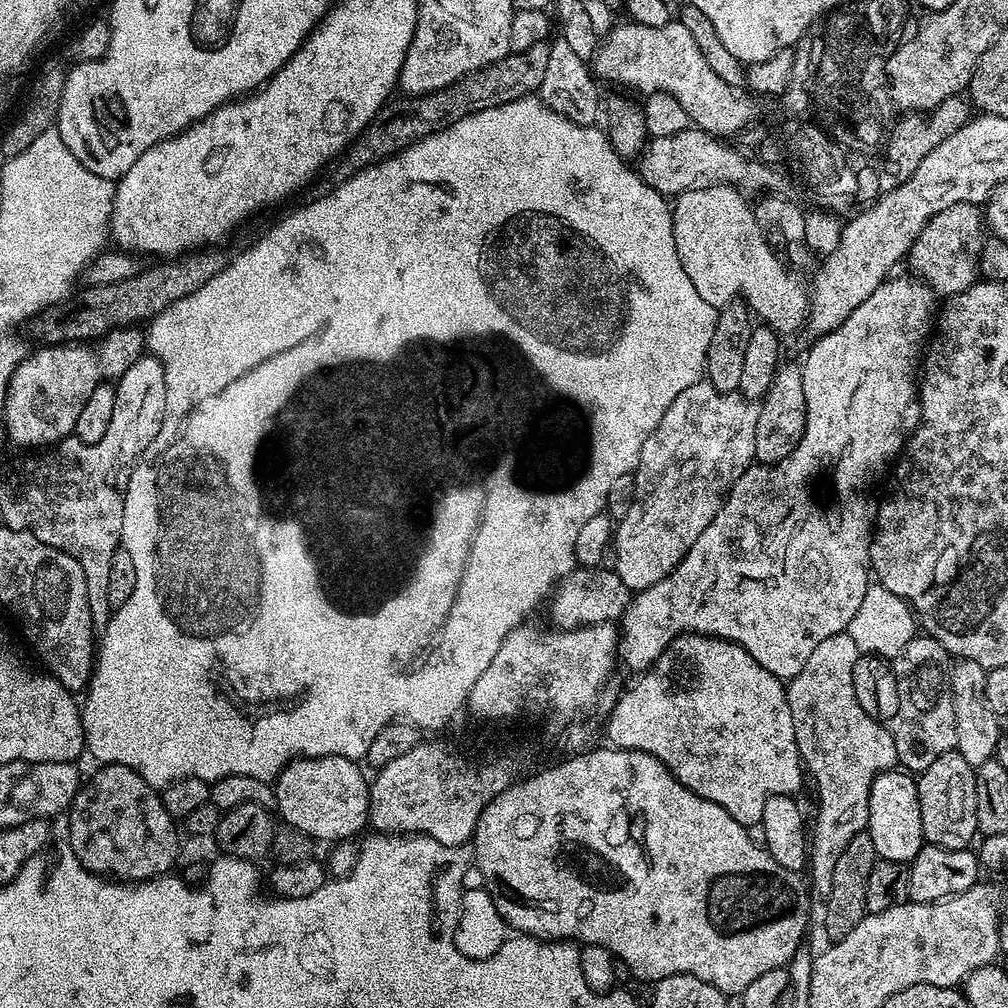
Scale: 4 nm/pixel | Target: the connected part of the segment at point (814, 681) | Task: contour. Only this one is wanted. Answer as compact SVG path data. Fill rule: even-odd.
M847 631L826 638L810 654L802 674L787 681L790 718L803 767L816 787L816 825L810 828L807 869L812 870L810 892L820 902L830 898L830 882L838 857L854 834L865 831L870 810L870 786L878 774L897 767L894 738L871 712L858 706L854 694L854 662L861 655Z

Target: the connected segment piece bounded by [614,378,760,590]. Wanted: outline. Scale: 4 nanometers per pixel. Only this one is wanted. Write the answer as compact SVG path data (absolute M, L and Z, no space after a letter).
M702 378L694 386L680 389L678 398L670 402L662 422L650 430L650 438L642 442L642 454L638 458L636 477L636 497L630 514L619 521L614 532L614 570L629 590L639 590L654 586L666 578L678 562L698 542L702 530L714 522L718 510L724 504L734 482L747 468L753 467L754 430L758 426L759 407L739 391L720 392L707 379Z

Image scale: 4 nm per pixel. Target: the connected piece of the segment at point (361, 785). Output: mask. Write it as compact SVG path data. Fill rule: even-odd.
M305 756L299 760L289 760L286 767L274 781L276 789L275 811L287 827L302 830L310 834L314 842L332 840L331 842L348 842L359 834L368 824L369 777L364 777L365 769L355 760L341 756Z

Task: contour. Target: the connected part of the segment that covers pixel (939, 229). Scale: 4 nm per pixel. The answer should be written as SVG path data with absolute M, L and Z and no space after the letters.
M958 202L931 216L908 252L906 264L923 280L937 297L947 298L977 283L980 251L986 239L986 220L974 204Z

